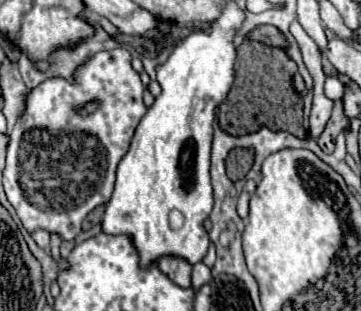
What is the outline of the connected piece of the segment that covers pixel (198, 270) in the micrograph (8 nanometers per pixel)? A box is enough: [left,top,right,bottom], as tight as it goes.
[193,262,211,294]

